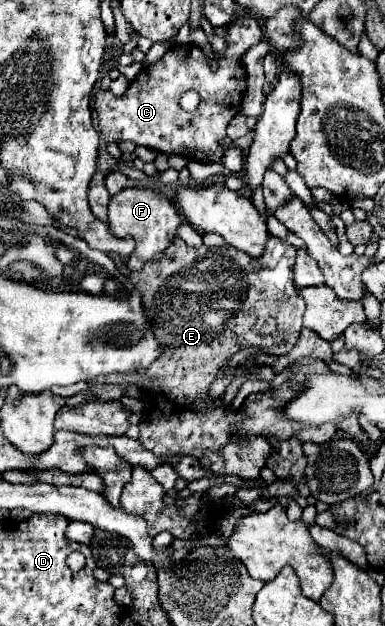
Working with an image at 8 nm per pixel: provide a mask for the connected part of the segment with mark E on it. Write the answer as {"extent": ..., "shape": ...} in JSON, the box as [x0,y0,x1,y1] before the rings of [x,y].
{"extent":[128,236,304,458],"shape":[[[268,236],[268,246],[260,258],[252,258],[236,248],[188,248],[180,238],[168,246],[158,262],[150,262],[138,272],[128,272],[134,286],[140,290],[144,298],[144,314],[152,326],[154,336],[164,346],[164,358],[156,360],[142,374],[156,378],[152,384],[152,394],[160,396],[158,402],[166,404],[166,400],[180,402],[190,406],[194,412],[202,412],[210,418],[200,420],[158,420],[158,422],[142,422],[140,424],[140,442],[146,450],[150,450],[158,458],[170,456],[194,456],[200,458],[202,450],[222,450],[230,438],[230,430],[242,422],[240,414],[226,414],[220,406],[220,400],[208,398],[208,388],[216,380],[216,372],[226,364],[226,360],[242,348],[258,346],[266,348],[270,354],[288,354],[298,342],[304,314],[304,300],[294,290],[292,266],[294,266],[296,248],[286,240],[276,236]]]}

